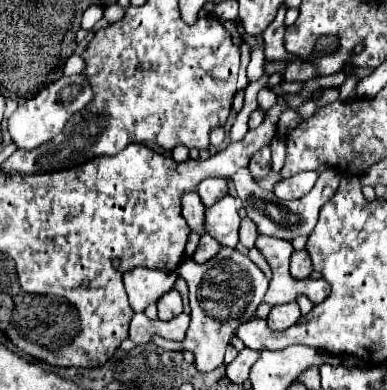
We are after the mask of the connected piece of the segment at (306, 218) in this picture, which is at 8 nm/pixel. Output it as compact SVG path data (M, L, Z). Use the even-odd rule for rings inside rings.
M241 168L237 174L231 176L233 184L235 184L235 190L237 190L237 196L241 198L243 202L243 208L247 212L247 216L259 226L259 232L265 234L265 236L273 236L273 238L281 238L281 240L293 240L297 236L309 236L317 224L317 218L319 218L319 210L321 206L333 196L333 192L337 192L339 188L339 180L341 180L341 174L337 170L325 170L319 174L313 190L303 196L301 200L287 200L287 202L281 202L279 198L275 198L275 194L269 194L265 192L255 180L253 176L249 174L247 168Z

